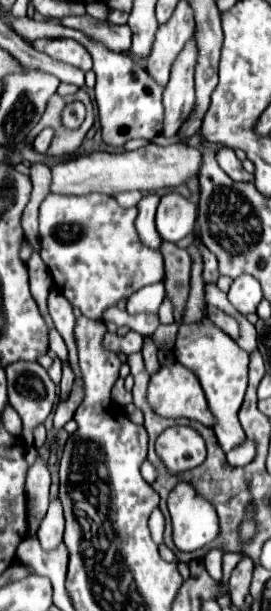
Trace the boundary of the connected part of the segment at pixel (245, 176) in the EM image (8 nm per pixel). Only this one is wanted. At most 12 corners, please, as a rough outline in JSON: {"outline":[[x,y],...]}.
{"outline":[[232,148],[216,154],[220,168],[234,182],[252,182]]}

